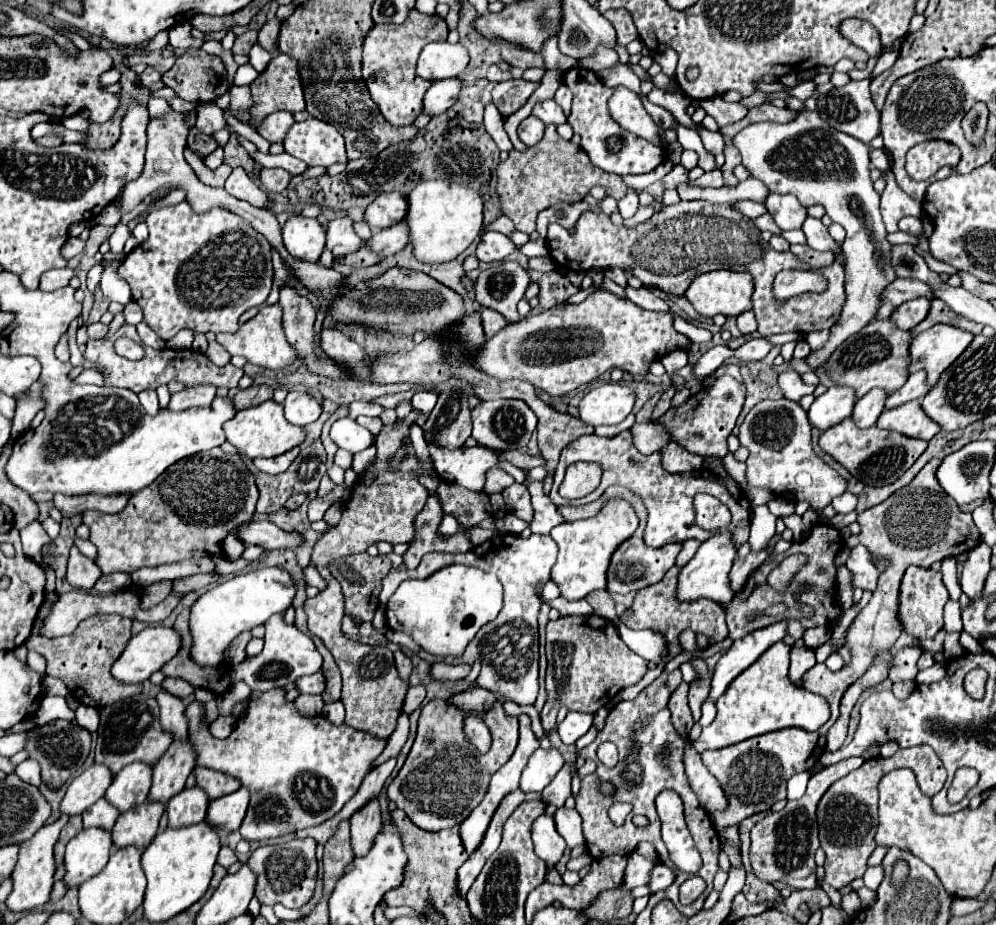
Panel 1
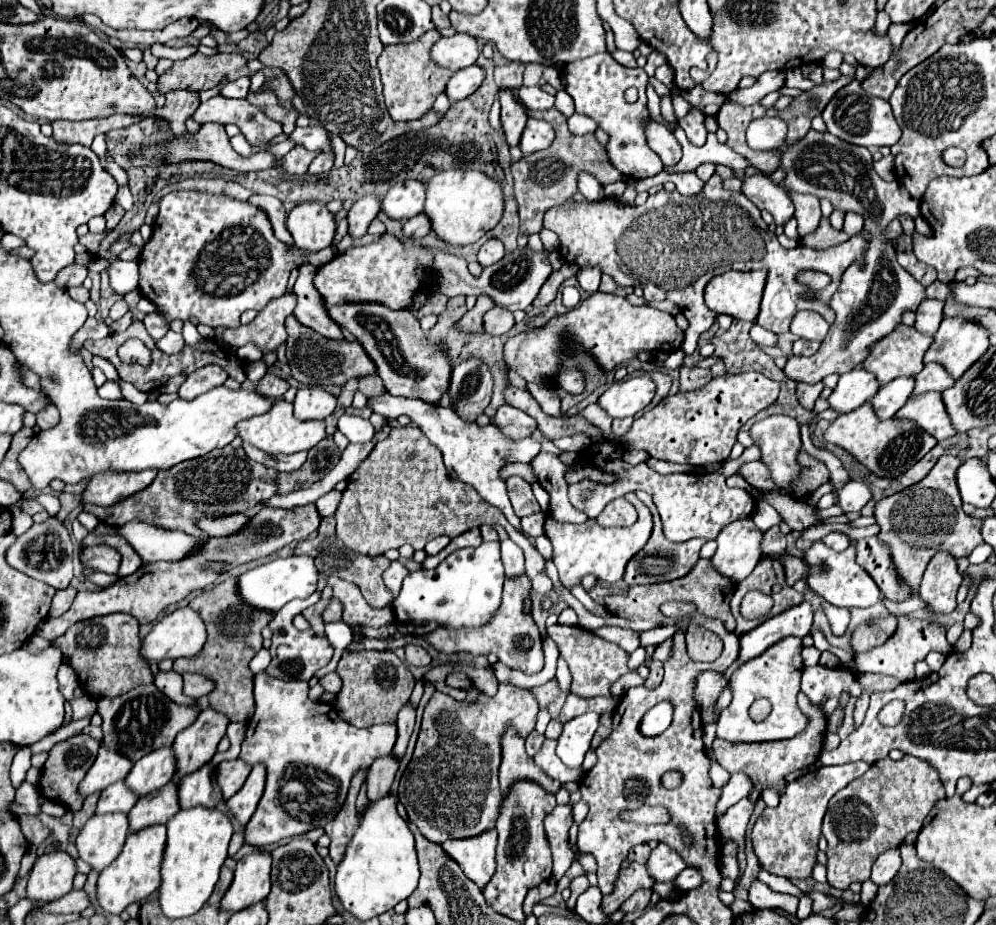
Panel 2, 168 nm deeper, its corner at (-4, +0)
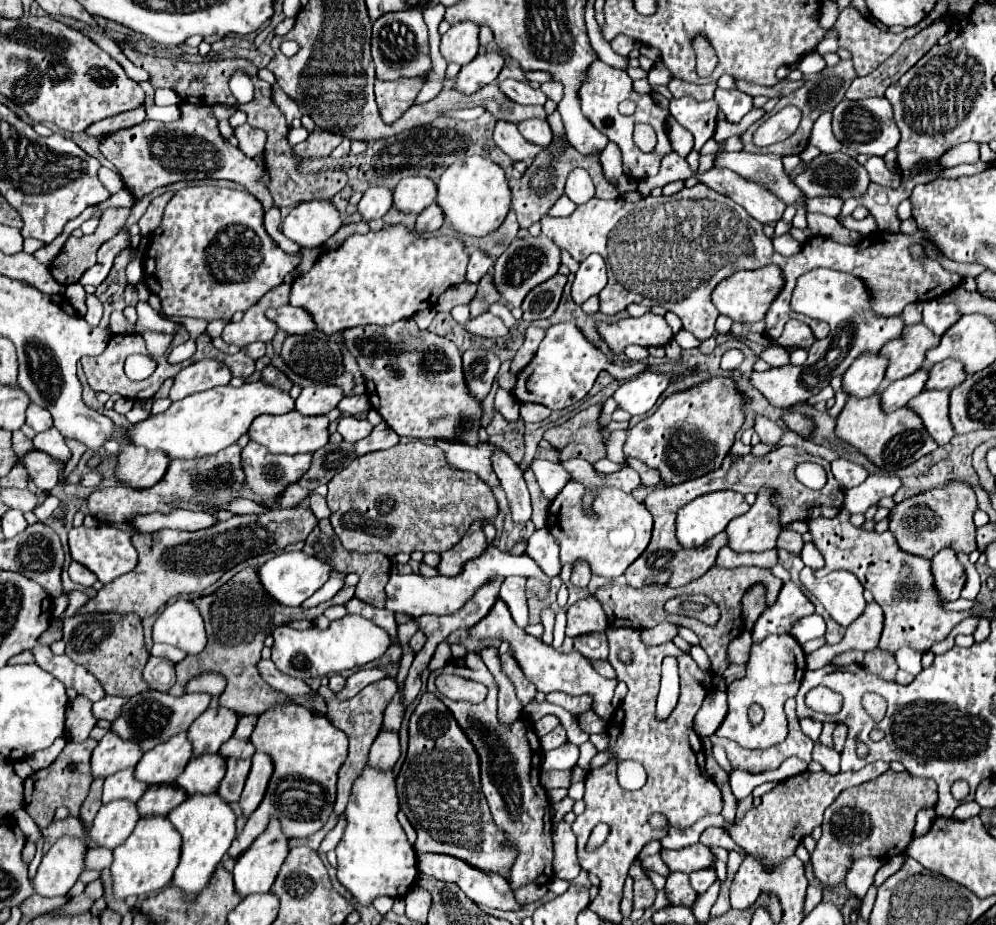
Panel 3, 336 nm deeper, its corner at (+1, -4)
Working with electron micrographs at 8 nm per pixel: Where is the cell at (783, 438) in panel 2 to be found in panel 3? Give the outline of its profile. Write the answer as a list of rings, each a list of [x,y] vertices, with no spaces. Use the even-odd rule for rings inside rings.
[[[755,415],[755,427],[753,429],[761,437],[761,441],[769,443],[769,445],[775,445],[779,441],[779,437],[783,435],[783,429],[777,423],[769,421],[765,415]]]

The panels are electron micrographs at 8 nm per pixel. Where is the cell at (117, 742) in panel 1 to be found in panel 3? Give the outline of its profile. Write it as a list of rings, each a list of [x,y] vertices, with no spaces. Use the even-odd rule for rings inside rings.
[[[147,691],[147,693],[135,695],[129,699],[129,703],[123,707],[121,717],[117,721],[113,721],[111,731],[115,731],[123,739],[141,741],[141,749],[149,751],[155,745],[167,741],[169,737],[187,731],[191,727],[191,723],[209,707],[209,703],[211,703],[211,697],[207,693],[173,697],[173,695],[161,693],[161,691]]]

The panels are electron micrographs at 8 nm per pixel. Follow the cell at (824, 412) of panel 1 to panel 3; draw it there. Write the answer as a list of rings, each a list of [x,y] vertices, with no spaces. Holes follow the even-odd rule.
[[[879,353],[859,355],[843,375],[843,389],[855,397],[869,397],[877,393],[885,377],[887,365],[889,359]]]

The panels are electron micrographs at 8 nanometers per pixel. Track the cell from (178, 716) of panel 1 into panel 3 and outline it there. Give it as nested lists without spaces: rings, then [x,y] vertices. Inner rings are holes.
[[[149,657],[143,677],[151,689],[167,693],[175,683],[175,663],[165,657]]]

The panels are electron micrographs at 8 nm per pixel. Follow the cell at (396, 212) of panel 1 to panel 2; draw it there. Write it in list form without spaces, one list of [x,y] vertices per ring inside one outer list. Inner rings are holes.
[[[402,181],[394,185],[382,199],[382,211],[396,221],[406,221],[422,213],[424,205],[424,183]]]

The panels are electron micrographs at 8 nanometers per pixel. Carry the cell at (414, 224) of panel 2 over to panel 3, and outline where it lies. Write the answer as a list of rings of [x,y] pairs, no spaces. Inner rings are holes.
[[[437,203],[429,205],[419,217],[417,217],[417,231],[419,233],[433,233],[437,231],[445,221],[445,215]]]

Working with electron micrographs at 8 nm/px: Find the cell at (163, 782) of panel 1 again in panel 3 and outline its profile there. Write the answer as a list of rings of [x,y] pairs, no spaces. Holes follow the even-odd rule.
[[[209,707],[205,713],[201,713],[187,733],[195,747],[193,757],[203,753],[217,753],[219,747],[233,735],[237,721],[237,713],[225,707]]]

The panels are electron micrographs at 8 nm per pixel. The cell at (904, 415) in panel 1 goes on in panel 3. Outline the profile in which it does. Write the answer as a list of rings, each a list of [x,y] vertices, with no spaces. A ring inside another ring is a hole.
[[[925,389],[907,403],[907,407],[917,411],[917,415],[923,419],[929,435],[937,441],[937,445],[947,445],[955,435],[949,421],[949,393],[949,389]]]

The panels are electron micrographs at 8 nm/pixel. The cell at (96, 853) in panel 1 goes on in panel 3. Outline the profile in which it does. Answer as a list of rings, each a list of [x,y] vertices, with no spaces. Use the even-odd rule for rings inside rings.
[[[129,799],[111,801],[99,809],[91,827],[91,839],[99,847],[115,849],[133,833],[139,819],[141,817],[133,801]]]

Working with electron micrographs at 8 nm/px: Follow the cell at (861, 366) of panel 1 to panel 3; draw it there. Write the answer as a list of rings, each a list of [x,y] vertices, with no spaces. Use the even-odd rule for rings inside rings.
[[[923,323],[905,325],[901,335],[897,339],[887,341],[881,349],[881,353],[885,353],[891,361],[885,377],[889,381],[897,381],[921,369],[925,361],[925,353],[931,347],[935,347],[939,341],[941,337],[931,333]]]

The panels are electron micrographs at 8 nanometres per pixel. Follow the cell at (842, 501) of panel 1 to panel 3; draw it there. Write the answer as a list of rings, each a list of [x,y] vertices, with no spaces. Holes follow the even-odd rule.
[[[869,475],[861,485],[845,491],[845,509],[849,513],[865,513],[883,497],[891,497],[899,491],[901,479],[891,475]]]

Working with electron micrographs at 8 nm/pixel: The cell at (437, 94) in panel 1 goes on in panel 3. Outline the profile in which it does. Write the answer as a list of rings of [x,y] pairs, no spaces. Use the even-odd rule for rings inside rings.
[[[493,51],[493,53],[481,53],[477,55],[471,63],[461,67],[457,75],[457,91],[461,93],[475,93],[481,87],[493,83],[503,69],[503,55]]]

